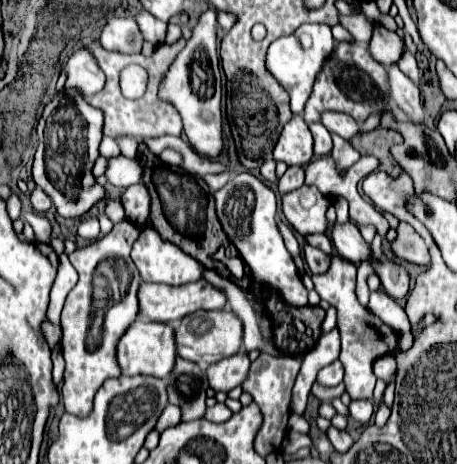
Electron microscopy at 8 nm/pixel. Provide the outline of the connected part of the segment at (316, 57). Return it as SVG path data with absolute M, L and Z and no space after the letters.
M300 25L292 35L276 39L266 53L266 69L270 75L284 87L284 91L290 95L290 109L296 115L302 115L304 103L308 101L308 95L312 91L312 83L328 59L330 51L334 49L334 39L328 25Z

